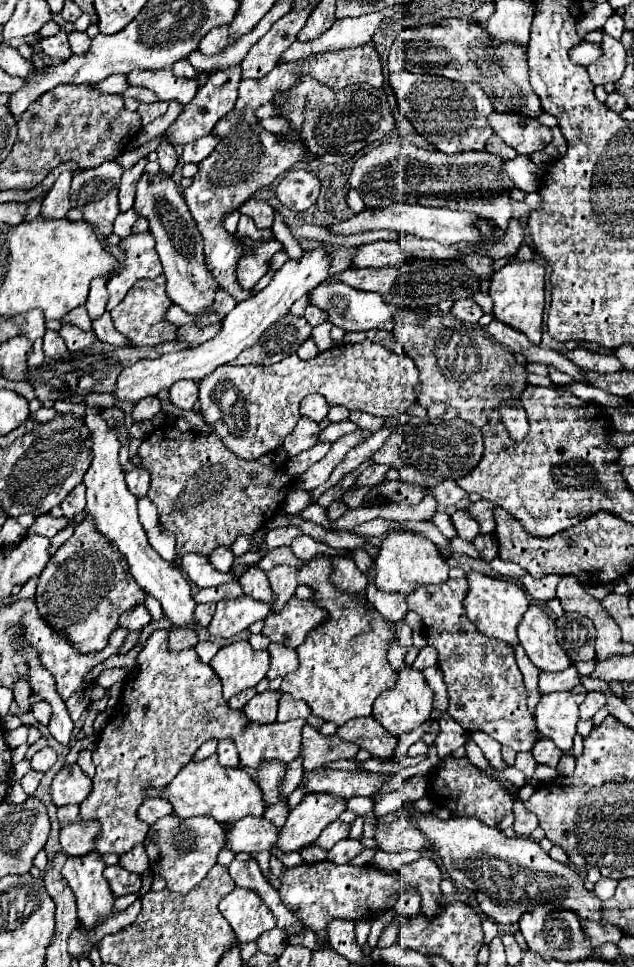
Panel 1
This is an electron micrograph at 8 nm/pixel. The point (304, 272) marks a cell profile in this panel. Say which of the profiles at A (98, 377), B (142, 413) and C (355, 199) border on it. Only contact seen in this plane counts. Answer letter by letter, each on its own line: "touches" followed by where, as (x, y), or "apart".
A: touches (142, 359)
B: touches (145, 397)
C: apart

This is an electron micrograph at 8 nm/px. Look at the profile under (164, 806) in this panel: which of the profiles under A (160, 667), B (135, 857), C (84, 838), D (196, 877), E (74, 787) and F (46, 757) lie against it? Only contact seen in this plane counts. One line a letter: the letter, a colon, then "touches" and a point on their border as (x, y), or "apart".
A: touches (137, 816)
B: apart
C: apart
D: touches (160, 817)
E: apart
F: apart

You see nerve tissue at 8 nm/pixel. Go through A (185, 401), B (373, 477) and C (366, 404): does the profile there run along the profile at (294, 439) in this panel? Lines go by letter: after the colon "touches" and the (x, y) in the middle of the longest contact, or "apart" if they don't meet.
A: apart
B: apart
C: touches (290, 431)

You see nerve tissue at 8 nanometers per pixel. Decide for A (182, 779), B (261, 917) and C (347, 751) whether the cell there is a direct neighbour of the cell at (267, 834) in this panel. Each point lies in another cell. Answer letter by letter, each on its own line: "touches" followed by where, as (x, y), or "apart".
A: touches (246, 815)
B: apart
C: apart

